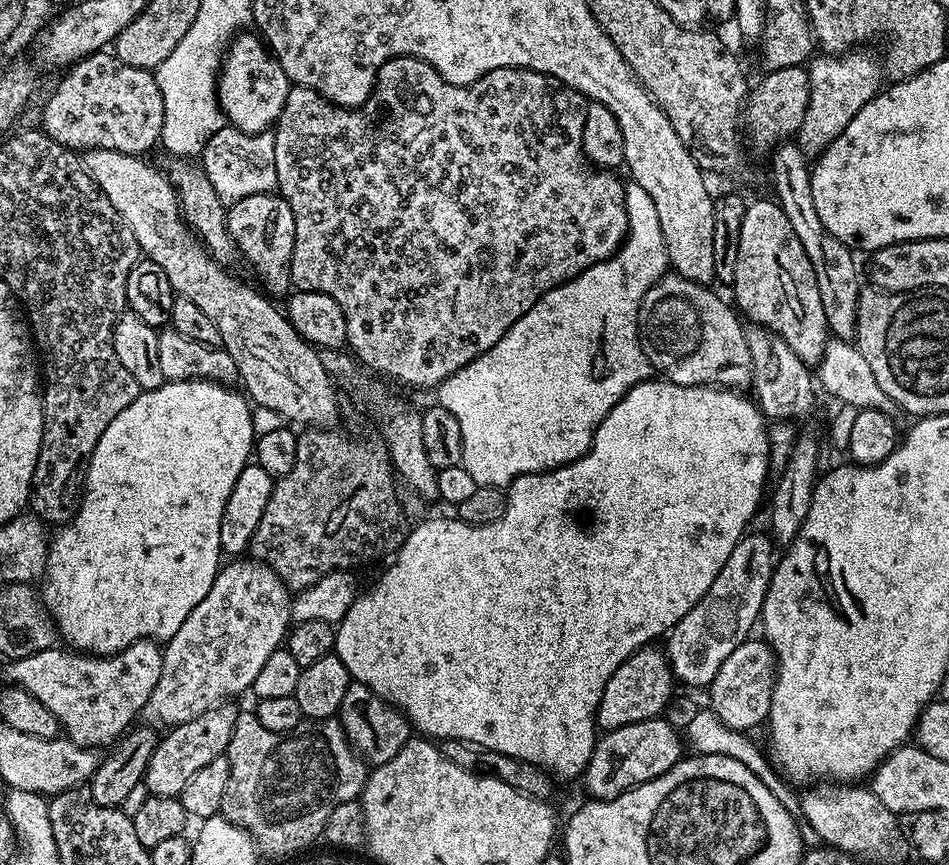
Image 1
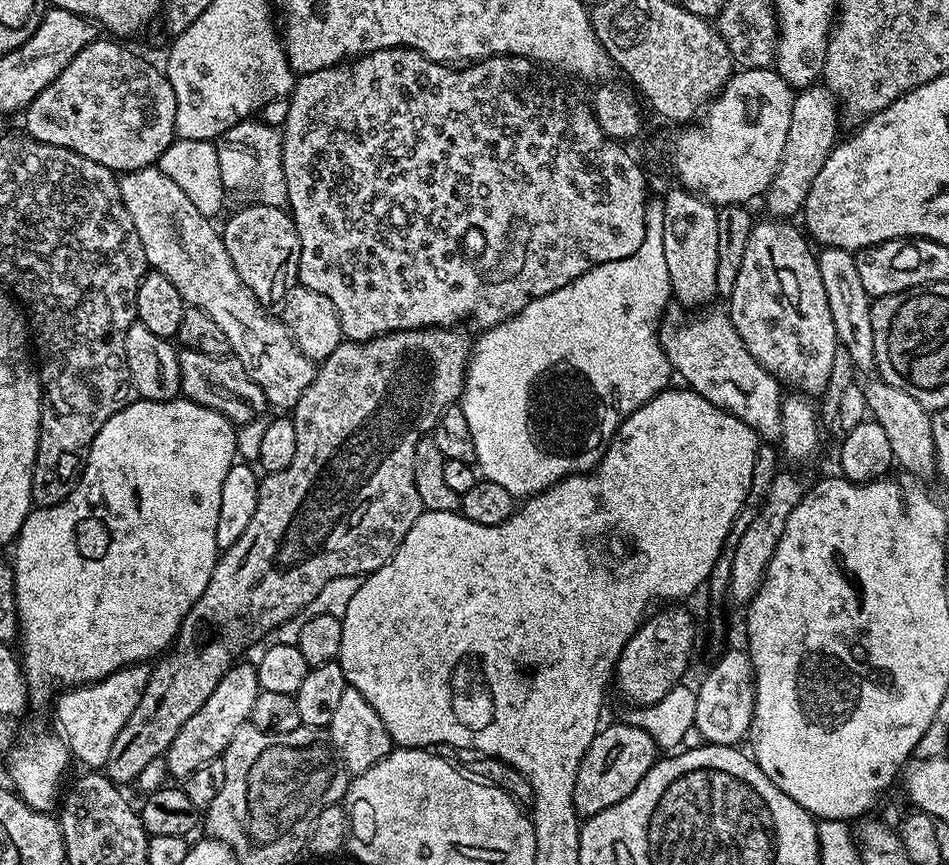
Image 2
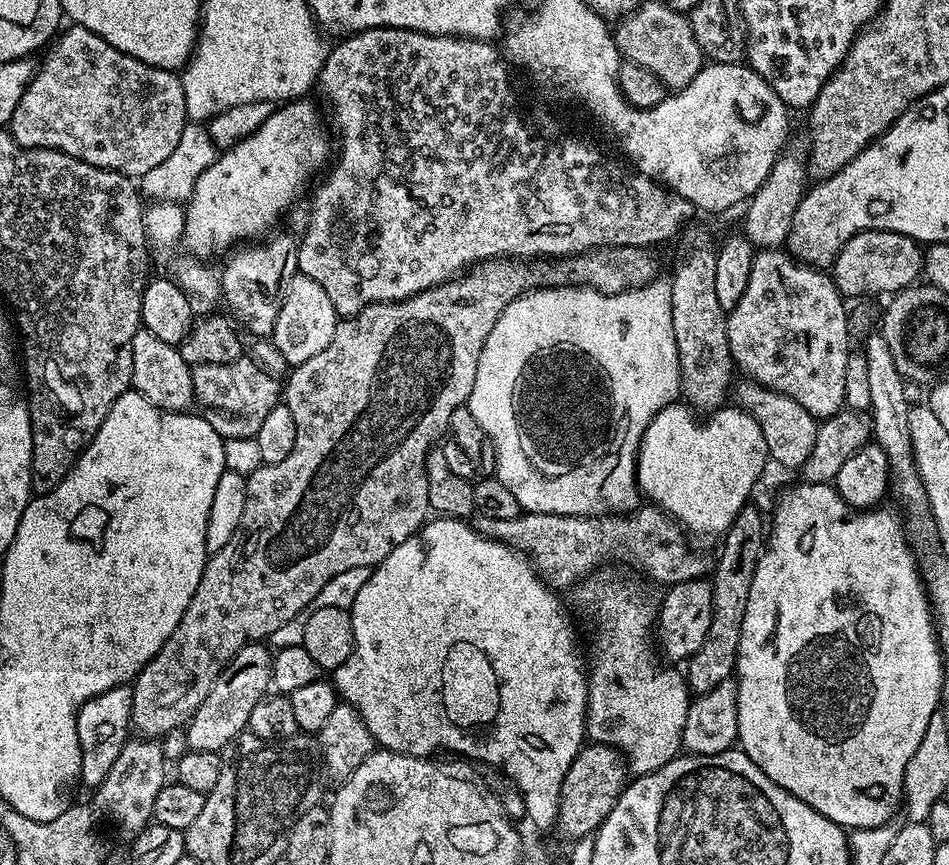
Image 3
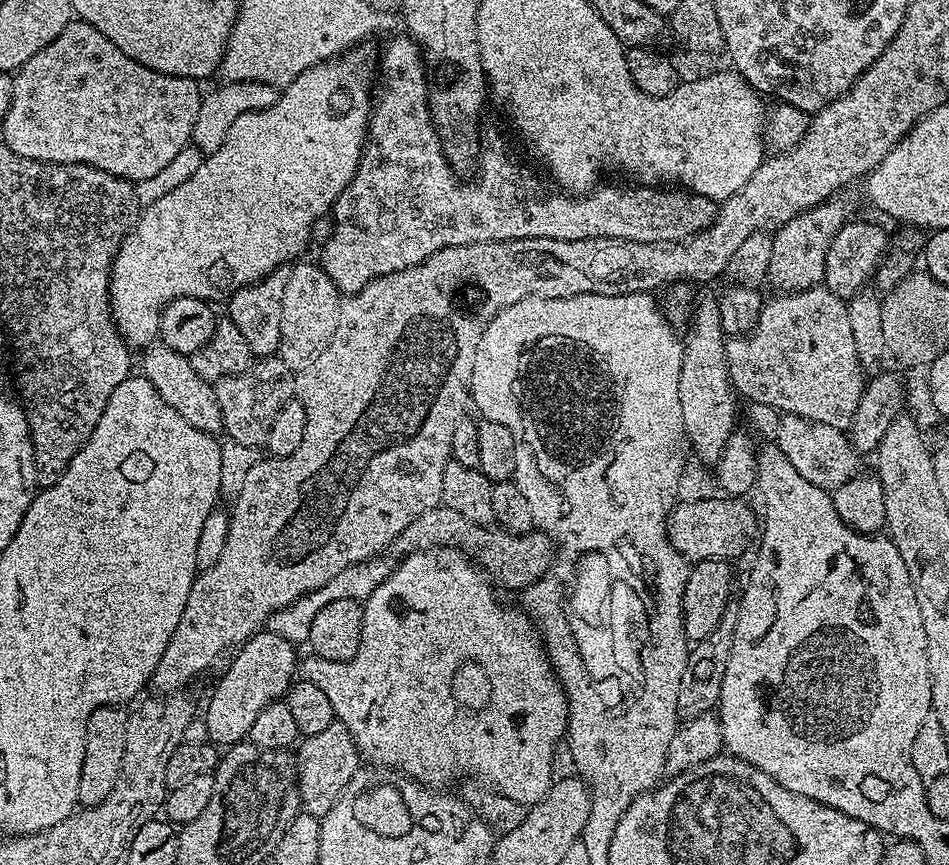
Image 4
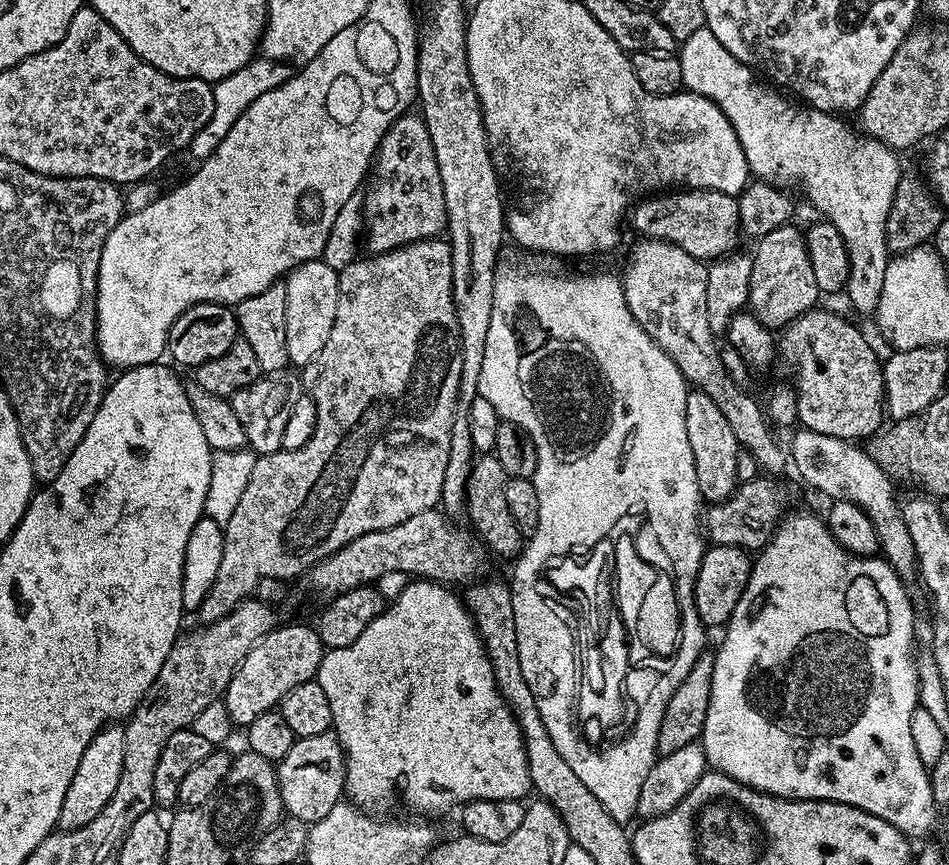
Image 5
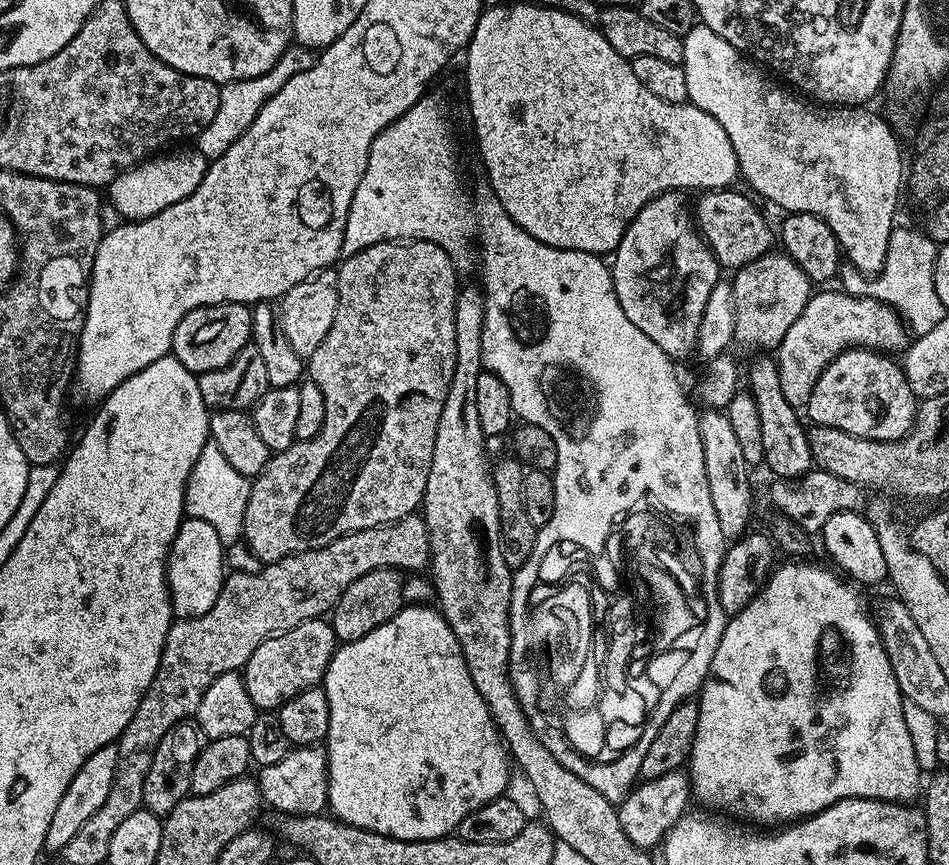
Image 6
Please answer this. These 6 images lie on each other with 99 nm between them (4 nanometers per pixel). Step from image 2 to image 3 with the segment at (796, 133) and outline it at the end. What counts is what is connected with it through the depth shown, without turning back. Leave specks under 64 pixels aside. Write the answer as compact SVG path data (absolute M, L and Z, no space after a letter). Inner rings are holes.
M795 142L789 143L780 157L774 162L766 182L747 201L748 213L744 216L744 228L742 235L745 236L753 249L763 250L766 248L780 248L790 234L790 222L794 222L794 210L798 210L798 202L802 202L806 189L810 184L810 173L806 152Z

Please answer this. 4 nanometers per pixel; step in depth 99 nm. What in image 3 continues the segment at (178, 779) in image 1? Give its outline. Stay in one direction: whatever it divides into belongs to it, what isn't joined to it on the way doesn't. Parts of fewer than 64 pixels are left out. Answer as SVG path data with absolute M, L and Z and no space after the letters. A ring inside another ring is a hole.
M260 642L247 644L242 650L238 650L238 654L234 654L234 658L230 663L220 671L220 676L214 682L210 694L206 694L202 706L198 706L198 710L193 712L192 719L186 725L188 746L191 751L221 753L234 737L247 729L250 722L250 713L254 710L254 705L266 695L270 688L272 656L269 649L267 647L264 649L264 647L265 645Z

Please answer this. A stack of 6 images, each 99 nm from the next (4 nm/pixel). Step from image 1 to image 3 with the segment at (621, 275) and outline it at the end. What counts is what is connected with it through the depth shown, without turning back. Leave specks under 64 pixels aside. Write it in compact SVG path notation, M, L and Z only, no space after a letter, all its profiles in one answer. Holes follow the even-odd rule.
M657 278L657 279L655 279L655 280L653 280L653 281L652 281L652 283L651 283L651 284L643 284L643 285L642 285L642 286L641 286L641 287L640 287L640 288L632 288L632 289L631 289L631 290L629 290L629 291L628 291L628 292L619 292L619 293L618 293L618 294L614 294L614 295L613 295L613 296L607 296L607 295L606 295L606 293L605 293L605 292L599 292L599 291L598 291L598 290L594 290L594 289L593 289L593 288L581 288L581 287L579 287L579 286L573 286L573 287L570 287L570 288L542 288L542 289L539 289L539 290L533 290L533 291L531 291L531 292L526 292L526 293L524 293L524 295L523 295L523 296L520 296L520 297L518 297L518 299L516 299L516 300L515 300L515 301L514 301L514 302L510 302L510 303L509 303L509 304L508 304L508 305L507 305L507 306L506 306L506 310L502 310L502 314L501 314L501 315L500 315L500 317L499 317L499 318L498 318L498 322L494 322L494 330L490 330L490 338L486 338L486 346L482 346L482 354L481 354L481 355L480 355L480 357L479 357L479 358L478 358L478 374L474 374L474 390L470 390L470 398L469 398L469 399L468 399L468 402L467 402L467 405L466 405L466 406L467 406L467 408L468 408L468 409L469 409L469 410L470 410L470 414L474 414L474 418L475 418L475 420L477 420L477 421L478 421L478 426L482 426L482 430L486 430L486 434L487 434L487 435L488 435L488 437L489 437L489 438L491 438L491 440L492 440L492 445L493 445L493 446L494 446L494 450L495 450L495 451L496 451L496 471L495 471L495 473L494 473L494 476L495 476L495 479L497 479L497 480L500 480L500 481L501 481L501 482L502 482L502 486L506 486L506 490L510 490L510 494L514 494L514 498L518 498L518 502L519 502L519 503L520 503L520 507L521 507L521 509L523 509L523 511L524 511L524 512L541 512L541 513L542 513L542 514L562 514L562 515L563 515L563 516L599 516L599 517L601 517L601 516L603 516L603 515L605 515L605 514L628 514L628 513L631 513L631 512L632 512L632 511L633 511L633 509L635 509L635 508L636 508L636 507L637 507L637 505L639 505L639 504L640 504L640 503L641 503L641 500L642 500L642 493L641 493L641 491L640 491L640 489L639 489L639 487L638 487L638 485L637 485L637 482L636 482L636 453L637 453L637 451L638 451L638 449L639 449L639 446L640 446L640 440L641 440L641 439L642 439L642 438L643 438L643 437L644 437L644 432L645 432L645 430L646 430L646 429L648 429L648 427L649 427L649 426L650 426L650 422L651 422L651 421L652 421L652 419L654 419L654 417L656 417L656 416L657 416L657 415L658 415L658 414L659 414L659 413L660 413L660 412L661 412L661 410L662 410L662 409L663 409L663 408L665 408L665 407L666 407L666 406L667 406L667 404L675 404L675 403L677 403L677 400L678 400L678 397L679 397L679 396L680 396L680 395L681 395L681 391L680 391L680 363L679 363L679 362L678 362L678 346L677 346L677 345L676 345L676 339L675 339L675 338L674 338L674 318L673 318L673 317L672 317L672 286L671 286L671 283L669 283L669 281L668 281L668 280L667 280L667 279L664 279L664 280L663 280L663 278Z

